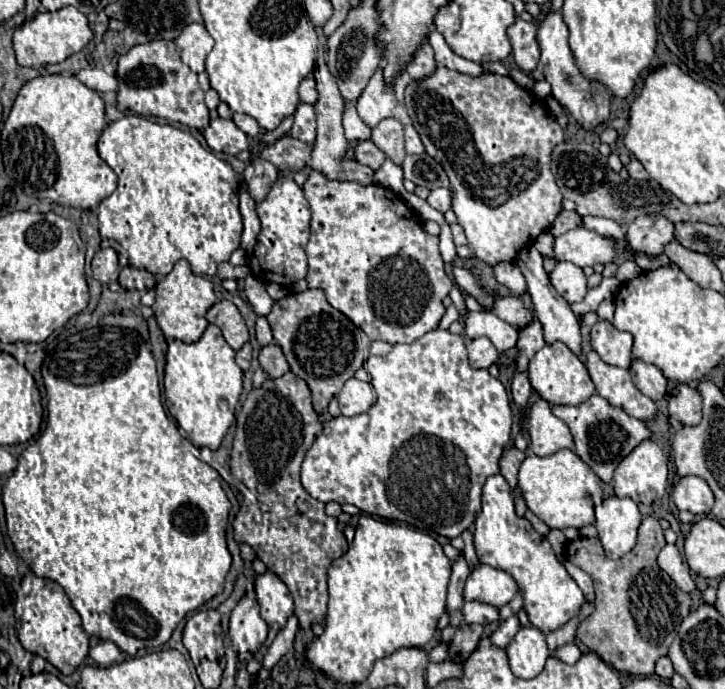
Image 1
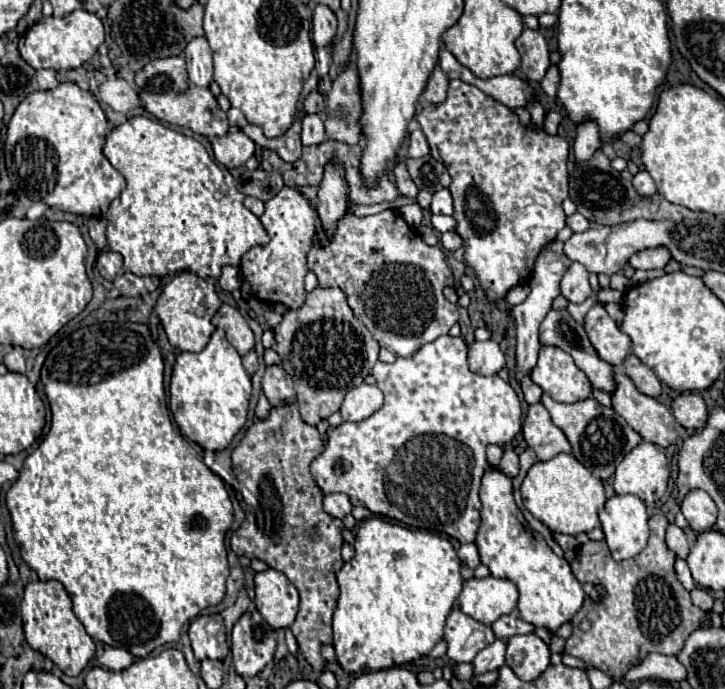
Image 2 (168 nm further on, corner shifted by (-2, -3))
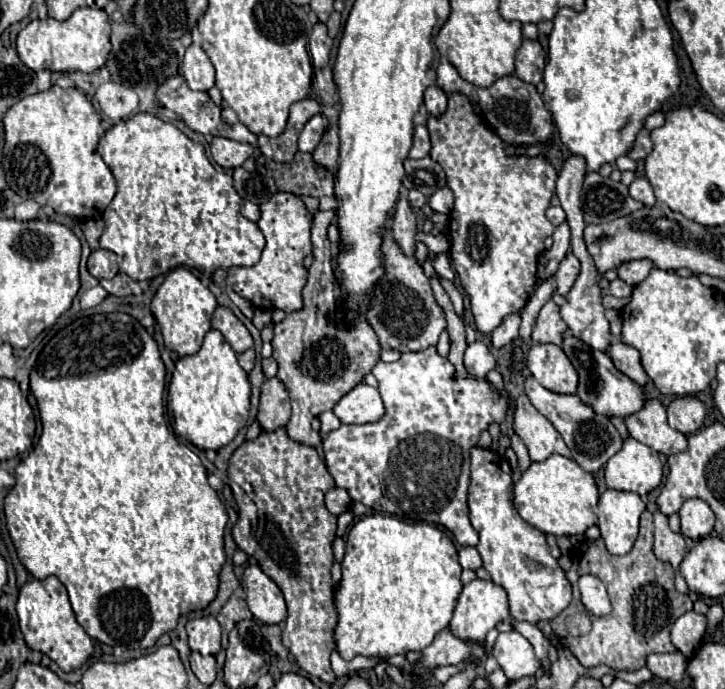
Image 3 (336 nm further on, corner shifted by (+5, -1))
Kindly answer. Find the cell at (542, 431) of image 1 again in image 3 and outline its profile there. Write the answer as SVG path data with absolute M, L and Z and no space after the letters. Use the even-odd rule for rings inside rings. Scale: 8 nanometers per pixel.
M525 394L517 398L513 430L525 442L533 462L543 462L551 454L561 454L571 458L571 450L563 442L561 434L543 414L537 412L537 408L527 400Z

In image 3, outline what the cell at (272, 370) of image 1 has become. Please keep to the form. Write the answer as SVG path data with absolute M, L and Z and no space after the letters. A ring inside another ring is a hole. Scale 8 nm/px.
M279 378L265 380L261 390L261 402L259 402L259 414L257 422L263 432L275 432L277 428L285 426L291 416L289 396L285 386Z

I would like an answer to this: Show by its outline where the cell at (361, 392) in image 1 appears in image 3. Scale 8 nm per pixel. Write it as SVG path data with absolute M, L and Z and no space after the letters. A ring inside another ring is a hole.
M363 382L355 386L349 394L345 394L335 404L333 412L343 424L369 424L383 418L385 406L379 396L379 390Z

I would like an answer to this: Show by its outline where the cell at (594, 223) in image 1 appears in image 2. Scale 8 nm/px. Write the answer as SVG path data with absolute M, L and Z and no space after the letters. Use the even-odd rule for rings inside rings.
M572 214L568 220L566 220L566 224L574 230L574 232L584 232L584 230L588 230L592 224L582 216L582 214Z

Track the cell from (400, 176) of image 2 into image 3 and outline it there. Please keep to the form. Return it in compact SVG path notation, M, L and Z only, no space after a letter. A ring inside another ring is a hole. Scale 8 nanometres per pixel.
M405 194L397 202L397 210L395 210L395 218L393 218L391 230L393 230L393 238L399 244L401 252L405 256L413 256L415 254L415 246L417 246L417 240L415 240L417 220L415 220L415 216L411 212L411 206L409 206Z

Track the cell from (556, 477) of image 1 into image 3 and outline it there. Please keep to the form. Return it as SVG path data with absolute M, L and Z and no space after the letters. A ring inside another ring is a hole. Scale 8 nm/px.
M553 454L543 462L533 462L515 484L515 508L519 516L541 532L553 536L585 534L589 526L597 524L595 508L599 493L595 480L575 460Z

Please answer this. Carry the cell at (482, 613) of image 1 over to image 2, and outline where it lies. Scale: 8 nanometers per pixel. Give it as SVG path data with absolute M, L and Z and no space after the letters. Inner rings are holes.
M506 614L506 616L500 616L496 622L492 622L492 632L498 636L498 638L512 638L516 634L528 634L534 630L532 624L524 622L518 614Z

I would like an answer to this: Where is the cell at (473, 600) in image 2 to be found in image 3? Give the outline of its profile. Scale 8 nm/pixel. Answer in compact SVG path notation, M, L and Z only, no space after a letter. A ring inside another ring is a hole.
M473 580L467 586L463 586L463 592L459 596L455 616L451 620L449 630L453 636L457 636L463 642L473 642L473 644L483 644L485 636L491 628L495 628L499 622L509 618L509 604L507 604L507 592L493 584L491 580Z

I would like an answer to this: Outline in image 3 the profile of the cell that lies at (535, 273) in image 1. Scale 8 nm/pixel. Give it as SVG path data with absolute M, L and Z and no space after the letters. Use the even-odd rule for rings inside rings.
M565 332L563 338L563 352L567 354L567 358L571 360L571 364L575 366L577 374L579 374L579 386L577 386L577 396L583 404L591 406L595 414L603 414L607 418L621 418L625 420L627 416L639 412L645 406L647 400L647 392L643 386L639 386L637 382L633 382L629 376L625 376L623 372L619 372L611 358L605 352L595 354L591 346L583 344L581 340L575 340L571 336L571 332Z

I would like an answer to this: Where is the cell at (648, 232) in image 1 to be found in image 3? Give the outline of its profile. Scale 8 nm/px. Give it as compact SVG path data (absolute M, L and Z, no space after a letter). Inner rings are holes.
M631 260L631 262L625 262L623 266L619 266L617 274L625 284L637 286L639 282L645 280L645 276L649 274L651 268L653 268L651 260Z

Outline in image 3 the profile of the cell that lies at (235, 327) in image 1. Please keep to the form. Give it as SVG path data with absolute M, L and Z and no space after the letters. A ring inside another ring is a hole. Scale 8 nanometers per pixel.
M219 306L211 316L211 324L215 330L219 330L225 336L225 340L237 354L253 348L253 338L249 334L249 330L229 308Z

